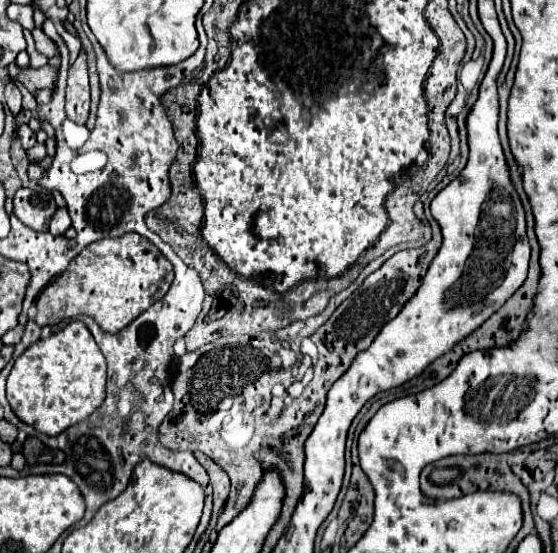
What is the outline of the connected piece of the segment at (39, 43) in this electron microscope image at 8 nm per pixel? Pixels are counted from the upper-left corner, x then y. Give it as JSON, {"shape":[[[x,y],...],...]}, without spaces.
{"shape":[[[33,29],[33,39],[35,39],[35,49],[37,49],[41,55],[45,55],[47,59],[59,53],[59,51],[57,51],[57,45],[43,33],[43,29]]]}

